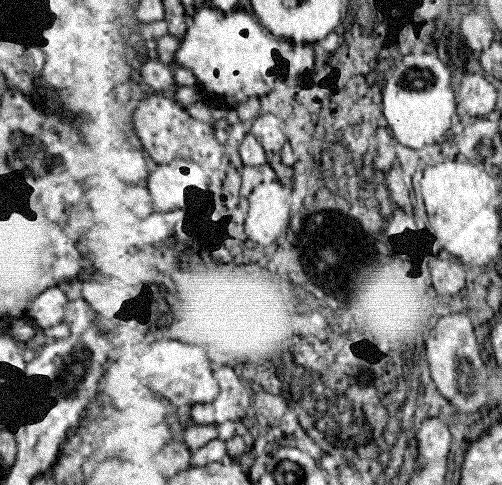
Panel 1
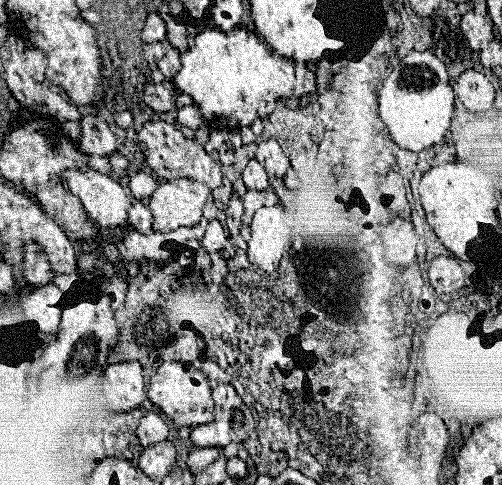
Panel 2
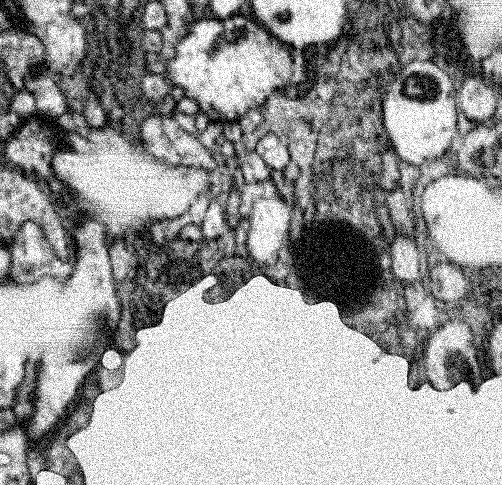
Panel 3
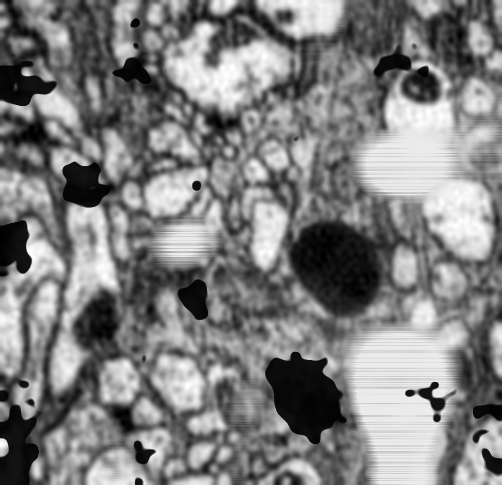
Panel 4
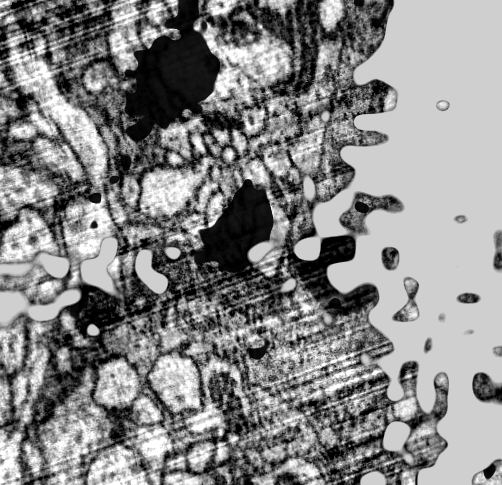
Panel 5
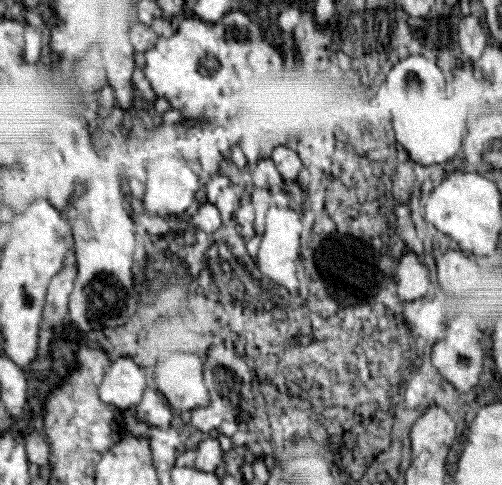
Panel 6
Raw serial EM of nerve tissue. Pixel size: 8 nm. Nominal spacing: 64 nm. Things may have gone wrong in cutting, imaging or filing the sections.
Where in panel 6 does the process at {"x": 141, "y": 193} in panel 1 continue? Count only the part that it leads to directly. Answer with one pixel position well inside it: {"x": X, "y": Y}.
{"x": 136, "y": 175}

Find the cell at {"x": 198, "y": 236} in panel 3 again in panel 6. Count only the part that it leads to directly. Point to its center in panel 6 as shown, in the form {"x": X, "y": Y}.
{"x": 208, "y": 218}

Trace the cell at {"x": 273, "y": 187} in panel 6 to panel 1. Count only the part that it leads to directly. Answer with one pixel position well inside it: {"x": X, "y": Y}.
{"x": 252, "y": 153}

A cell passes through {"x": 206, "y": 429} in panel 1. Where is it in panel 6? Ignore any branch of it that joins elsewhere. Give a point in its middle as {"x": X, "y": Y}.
{"x": 209, "y": 455}

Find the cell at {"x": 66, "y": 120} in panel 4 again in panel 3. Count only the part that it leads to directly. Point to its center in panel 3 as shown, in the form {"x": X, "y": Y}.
{"x": 51, "y": 103}

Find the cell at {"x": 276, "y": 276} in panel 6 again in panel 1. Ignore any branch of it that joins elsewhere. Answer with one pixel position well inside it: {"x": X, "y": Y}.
{"x": 268, "y": 212}

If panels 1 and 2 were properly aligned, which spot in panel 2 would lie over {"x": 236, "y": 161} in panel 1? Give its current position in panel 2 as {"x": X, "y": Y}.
{"x": 238, "y": 183}

